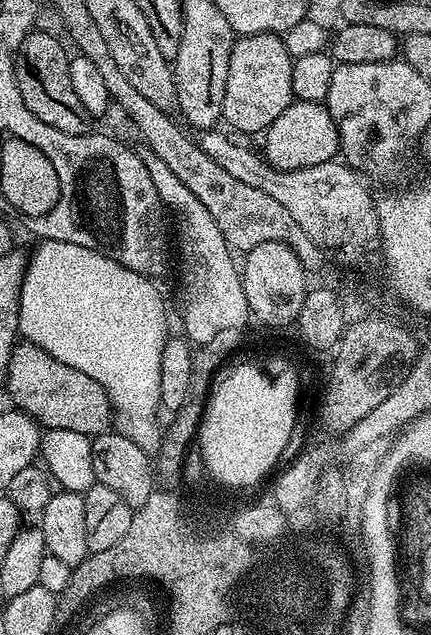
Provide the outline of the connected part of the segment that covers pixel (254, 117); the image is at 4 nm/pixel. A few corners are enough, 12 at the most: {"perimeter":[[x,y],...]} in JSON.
{"perimeter":[[279,34],[239,36],[223,122],[267,131],[294,101]]}

